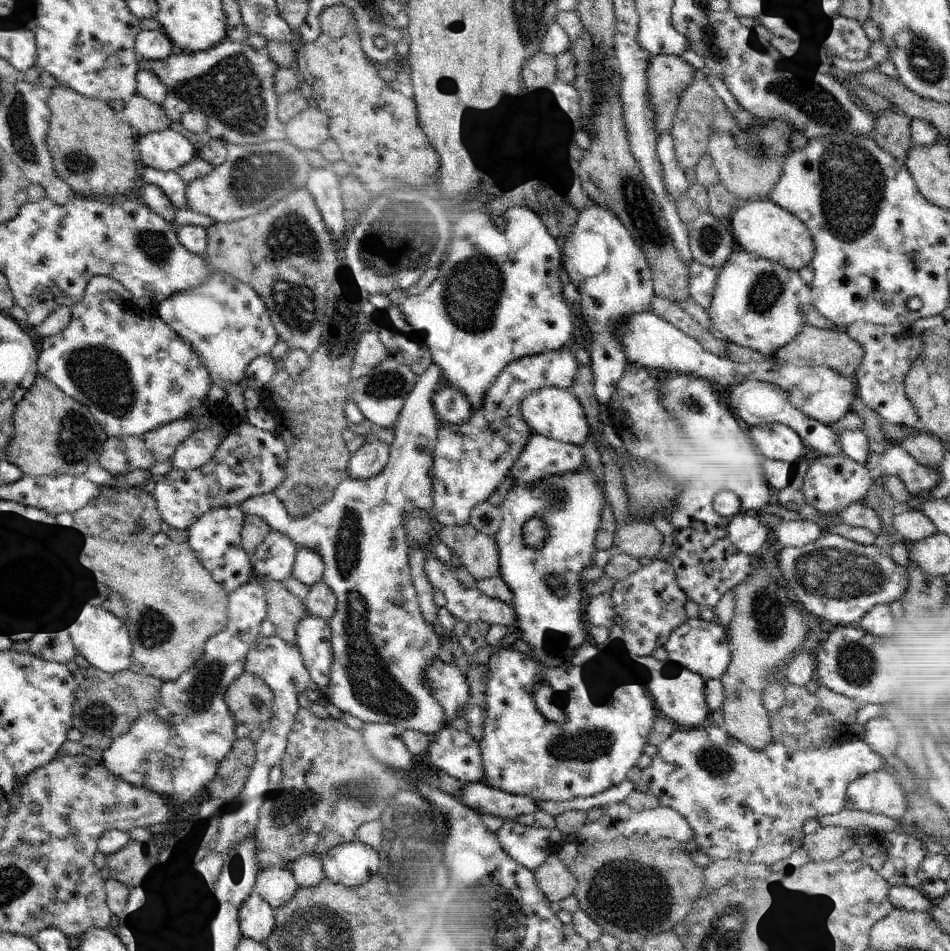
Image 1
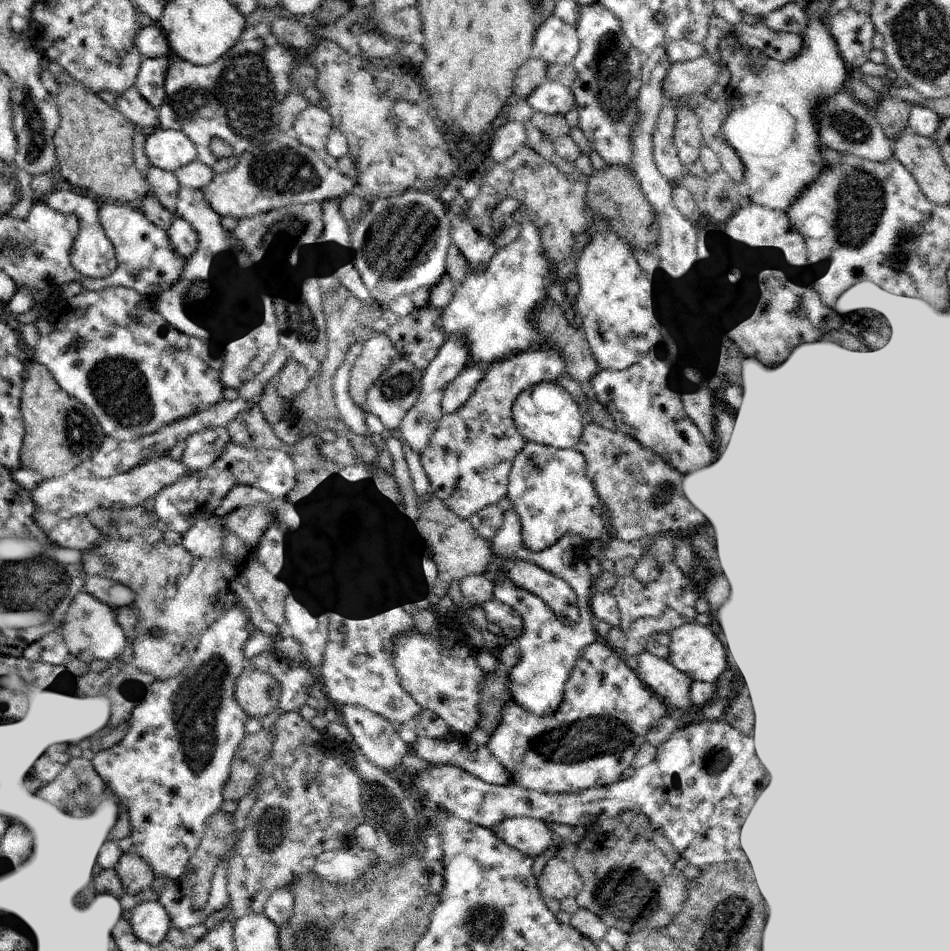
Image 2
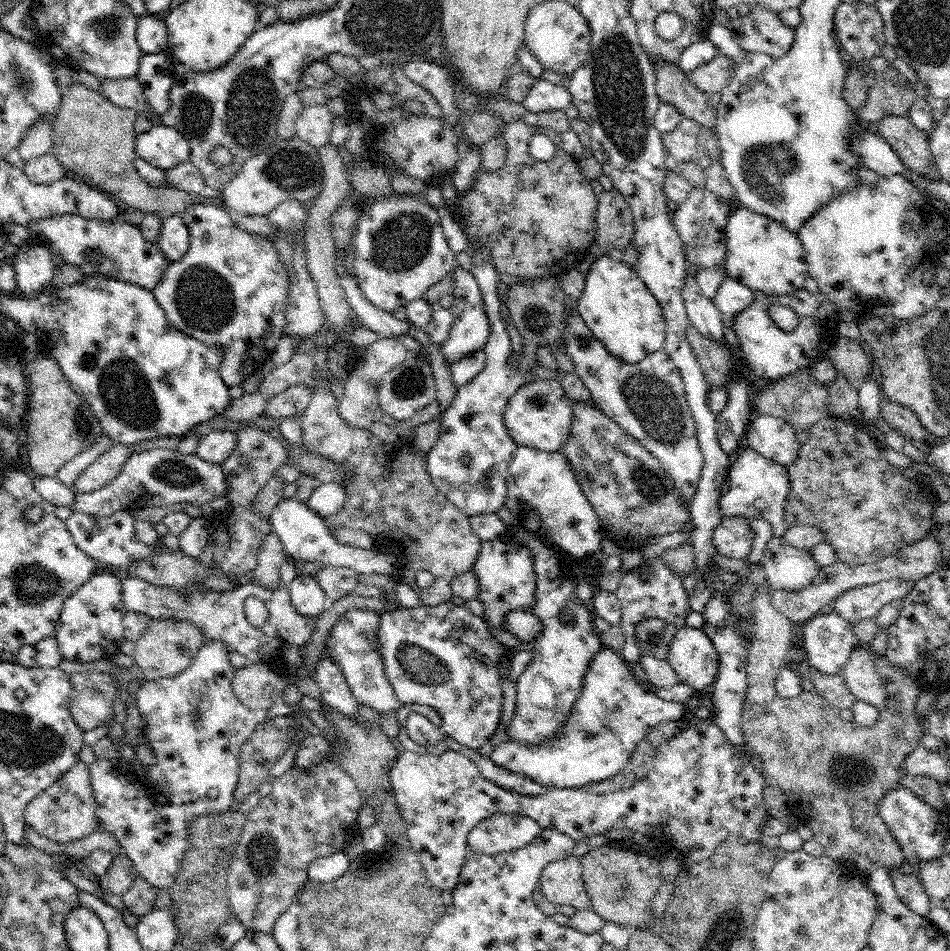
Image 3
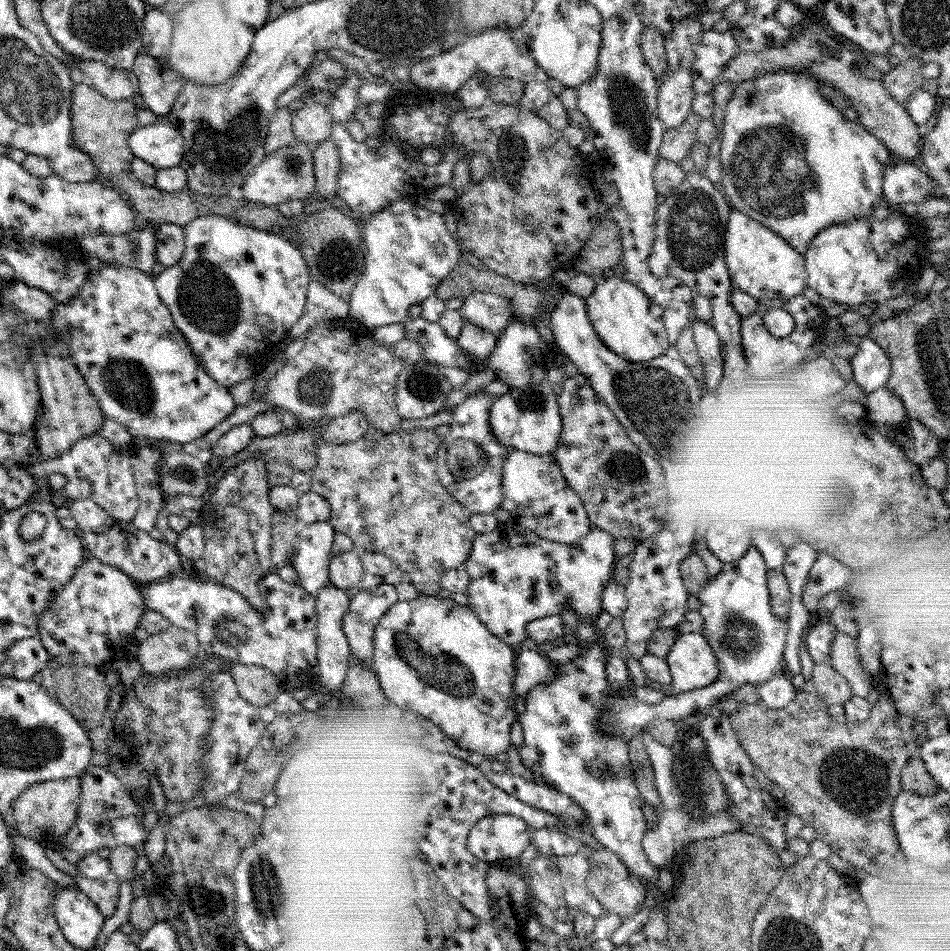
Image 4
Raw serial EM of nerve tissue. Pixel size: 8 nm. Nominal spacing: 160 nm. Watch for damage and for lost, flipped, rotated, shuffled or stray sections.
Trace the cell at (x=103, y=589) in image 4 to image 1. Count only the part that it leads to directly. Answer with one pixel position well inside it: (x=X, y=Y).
(x=97, y=635)

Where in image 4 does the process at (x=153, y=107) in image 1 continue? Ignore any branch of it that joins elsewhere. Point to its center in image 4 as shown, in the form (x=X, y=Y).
(x=117, y=85)

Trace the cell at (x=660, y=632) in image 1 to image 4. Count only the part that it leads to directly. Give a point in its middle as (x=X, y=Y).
(x=658, y=402)

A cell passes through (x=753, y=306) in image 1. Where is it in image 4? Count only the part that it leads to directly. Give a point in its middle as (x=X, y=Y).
(x=768, y=358)

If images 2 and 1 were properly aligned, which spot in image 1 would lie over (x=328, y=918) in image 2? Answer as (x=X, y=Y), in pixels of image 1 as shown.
(x=328, y=918)

